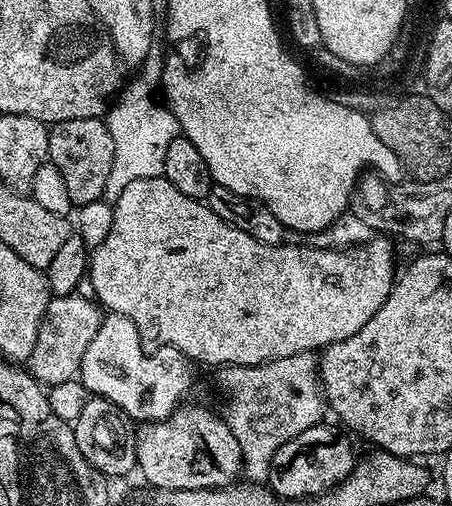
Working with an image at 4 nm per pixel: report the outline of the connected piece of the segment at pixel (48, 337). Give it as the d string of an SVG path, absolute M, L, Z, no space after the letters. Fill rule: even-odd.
M80 295L52 296L48 301L38 338L34 342L34 350L26 361L27 371L31 372L32 377L42 386L77 379L82 358L86 354L86 346L90 346L94 334L98 334L102 319L101 305L87 295Z

